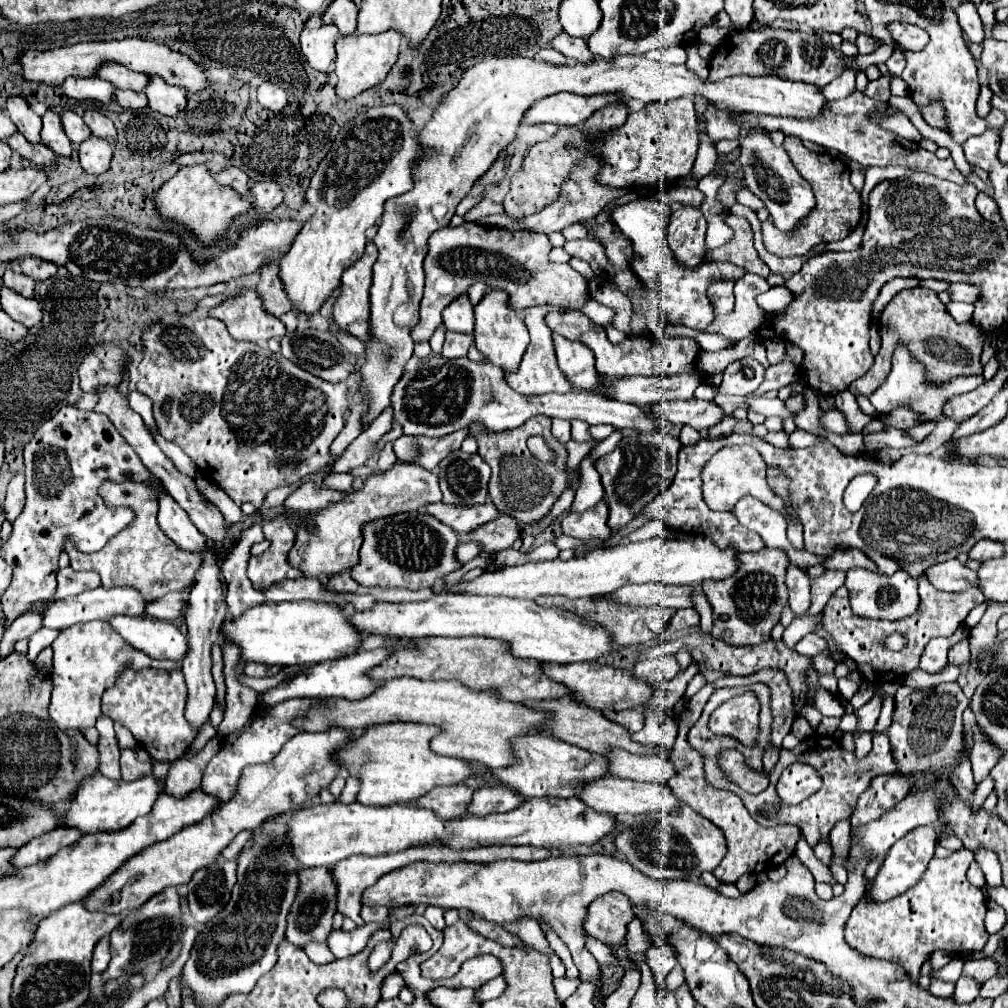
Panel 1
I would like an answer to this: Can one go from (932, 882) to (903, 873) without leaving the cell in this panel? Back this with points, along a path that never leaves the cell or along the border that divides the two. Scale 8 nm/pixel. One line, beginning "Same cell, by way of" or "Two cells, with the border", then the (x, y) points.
Two cells, with the border (867, 897), (879, 902), (891, 900), (907, 892), (912, 886), (920, 883), (921, 877), (924, 877), (924, 874), (927, 872), (928, 864), (935, 857)

